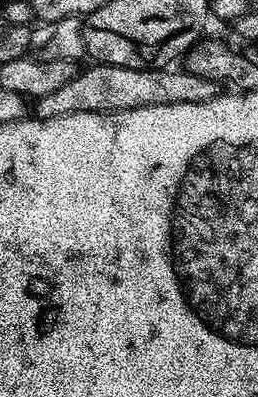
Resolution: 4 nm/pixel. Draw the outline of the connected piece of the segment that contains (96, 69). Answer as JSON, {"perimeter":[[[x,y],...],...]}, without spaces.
{"perimeter":[[[97,62],[89,65],[91,68],[83,67],[77,76],[72,78],[65,86],[60,86],[53,94],[44,94],[37,97],[32,112],[37,119],[47,120],[53,116],[67,116],[77,112],[123,112],[140,106],[160,106],[161,104],[183,104],[184,102],[208,102],[212,97],[219,95],[219,81],[200,78],[196,74],[179,70],[173,72],[173,67],[165,68],[129,68],[128,66],[112,66],[111,64],[100,64]]]}

